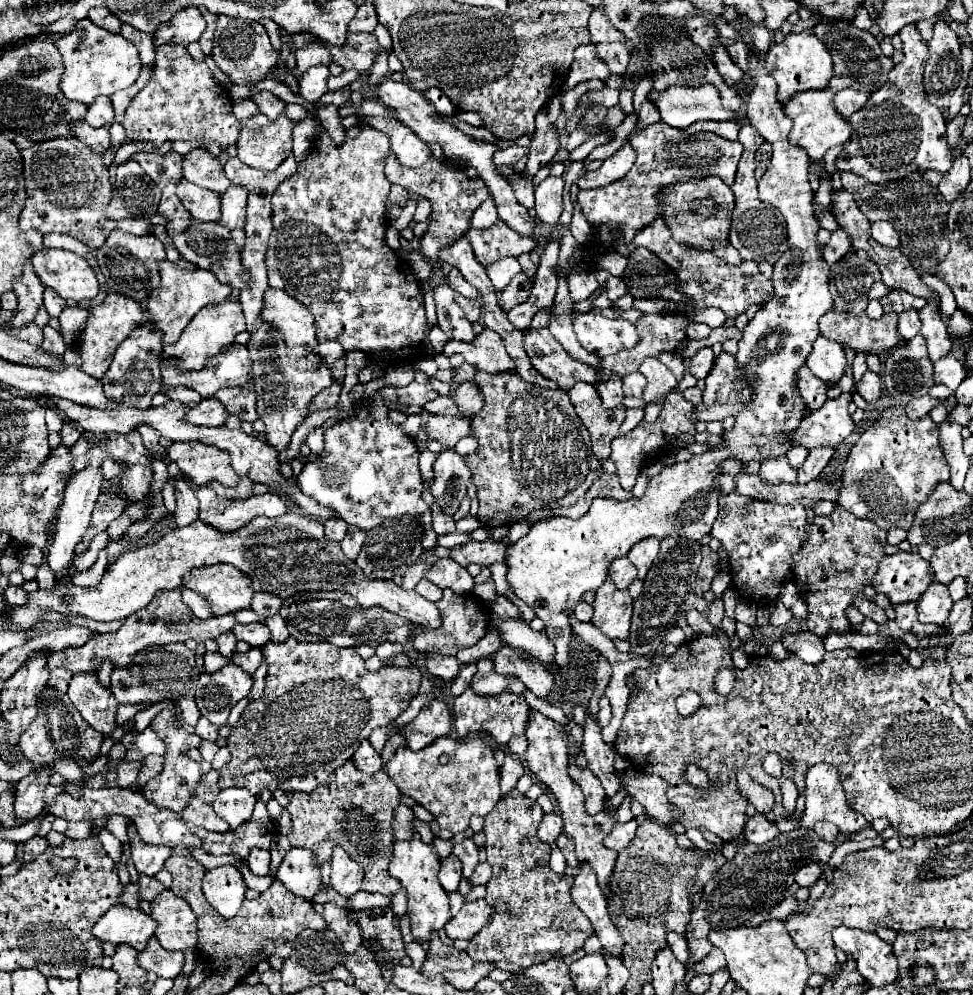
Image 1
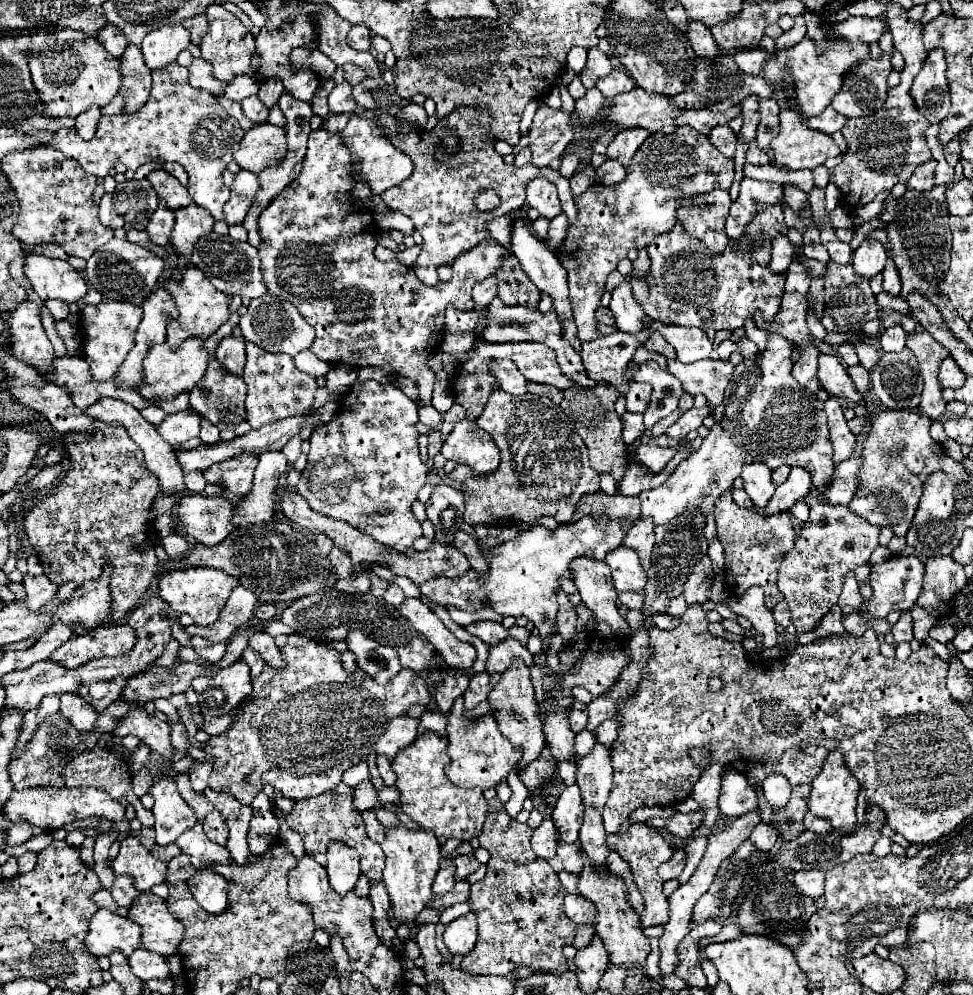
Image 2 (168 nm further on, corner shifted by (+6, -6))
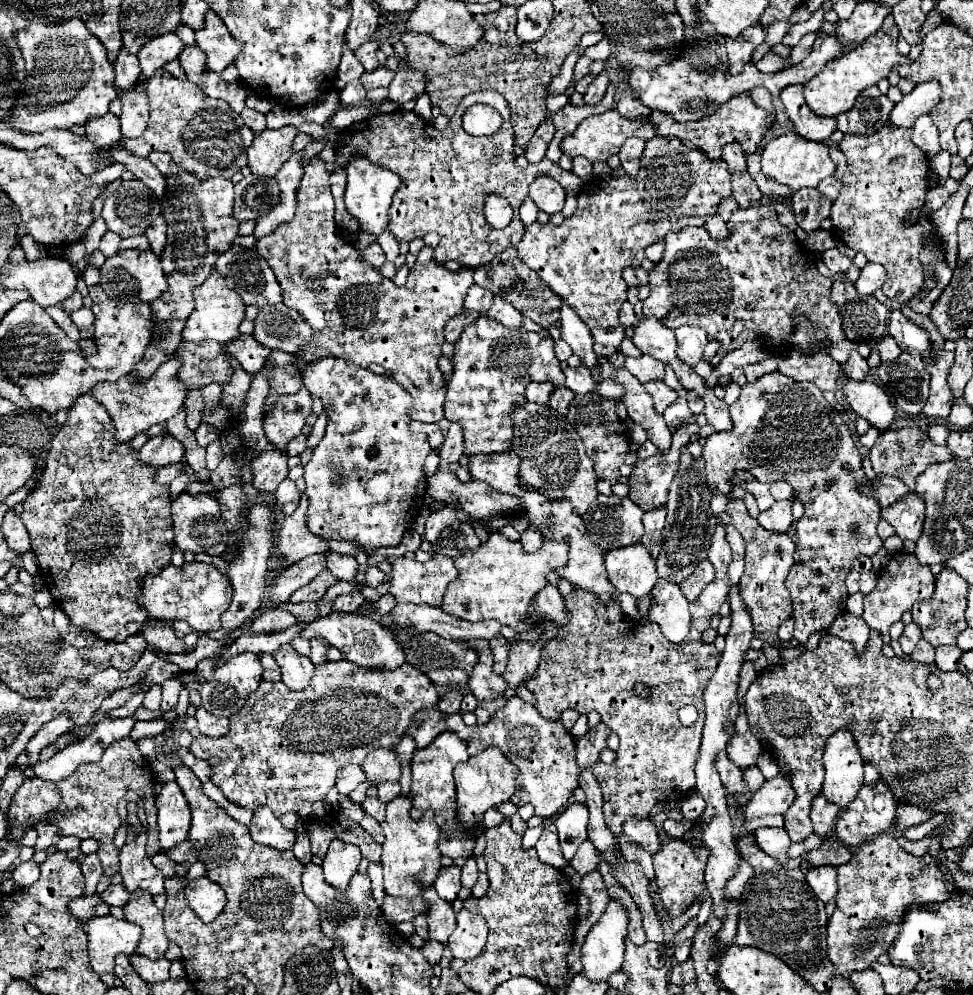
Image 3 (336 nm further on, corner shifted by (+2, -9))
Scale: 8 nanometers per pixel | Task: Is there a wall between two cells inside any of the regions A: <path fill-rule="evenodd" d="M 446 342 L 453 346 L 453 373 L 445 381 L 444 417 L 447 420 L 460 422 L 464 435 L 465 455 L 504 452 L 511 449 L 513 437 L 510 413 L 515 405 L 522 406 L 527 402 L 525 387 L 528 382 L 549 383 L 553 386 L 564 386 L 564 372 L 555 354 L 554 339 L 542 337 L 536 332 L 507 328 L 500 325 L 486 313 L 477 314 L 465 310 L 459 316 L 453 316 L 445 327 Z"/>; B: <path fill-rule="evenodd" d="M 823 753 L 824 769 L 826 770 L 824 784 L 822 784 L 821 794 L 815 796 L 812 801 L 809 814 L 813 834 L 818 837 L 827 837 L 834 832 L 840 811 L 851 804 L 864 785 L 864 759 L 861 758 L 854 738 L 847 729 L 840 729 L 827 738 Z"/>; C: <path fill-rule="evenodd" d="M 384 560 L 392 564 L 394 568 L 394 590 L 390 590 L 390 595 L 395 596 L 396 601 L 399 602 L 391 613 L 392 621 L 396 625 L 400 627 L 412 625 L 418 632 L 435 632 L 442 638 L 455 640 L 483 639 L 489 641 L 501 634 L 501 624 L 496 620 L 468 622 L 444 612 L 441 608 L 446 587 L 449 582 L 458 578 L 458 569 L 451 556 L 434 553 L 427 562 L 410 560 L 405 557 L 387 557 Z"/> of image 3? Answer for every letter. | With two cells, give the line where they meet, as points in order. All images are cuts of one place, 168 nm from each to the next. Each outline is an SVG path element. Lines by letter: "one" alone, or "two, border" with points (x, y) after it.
A: two, border (478, 314), (463, 328), (454, 344)
B: two, border (821, 792), (830, 801), (840, 810)
C: two, border (399, 603), (427, 603), (440, 607)

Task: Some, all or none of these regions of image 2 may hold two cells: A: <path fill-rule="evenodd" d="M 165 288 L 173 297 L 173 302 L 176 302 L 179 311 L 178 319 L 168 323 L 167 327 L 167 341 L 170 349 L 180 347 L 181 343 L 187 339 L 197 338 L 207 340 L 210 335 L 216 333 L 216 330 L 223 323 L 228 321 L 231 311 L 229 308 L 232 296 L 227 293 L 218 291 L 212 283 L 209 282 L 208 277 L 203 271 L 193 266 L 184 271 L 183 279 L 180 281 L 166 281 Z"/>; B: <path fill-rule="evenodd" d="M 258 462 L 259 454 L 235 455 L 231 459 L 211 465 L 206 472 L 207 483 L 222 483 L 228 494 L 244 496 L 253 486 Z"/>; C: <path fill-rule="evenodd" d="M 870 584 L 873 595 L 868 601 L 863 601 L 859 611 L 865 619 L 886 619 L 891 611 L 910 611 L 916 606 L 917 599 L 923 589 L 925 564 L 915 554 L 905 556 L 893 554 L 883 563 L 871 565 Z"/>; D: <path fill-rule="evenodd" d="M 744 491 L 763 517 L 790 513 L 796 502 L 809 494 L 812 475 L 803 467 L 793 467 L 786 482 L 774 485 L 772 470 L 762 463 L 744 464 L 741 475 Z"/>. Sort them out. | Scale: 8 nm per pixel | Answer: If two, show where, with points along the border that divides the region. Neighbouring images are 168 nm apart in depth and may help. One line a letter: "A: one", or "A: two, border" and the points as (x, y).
A: one
B: one
C: one
D: two, border (777, 486), (767, 503), (758, 509)

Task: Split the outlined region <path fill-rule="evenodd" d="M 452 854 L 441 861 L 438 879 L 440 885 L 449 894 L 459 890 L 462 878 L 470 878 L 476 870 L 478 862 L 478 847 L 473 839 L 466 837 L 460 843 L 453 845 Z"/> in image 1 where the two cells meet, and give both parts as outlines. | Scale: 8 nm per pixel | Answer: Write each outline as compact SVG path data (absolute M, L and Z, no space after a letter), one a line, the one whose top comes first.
M466 837L460 843L453 845L452 854L462 863L463 878L470 878L474 870L476 870L478 862L478 847L473 839Z
M454 854L448 855L441 861L438 879L440 885L449 894L451 891L459 890L459 883L463 878L462 867L461 861Z

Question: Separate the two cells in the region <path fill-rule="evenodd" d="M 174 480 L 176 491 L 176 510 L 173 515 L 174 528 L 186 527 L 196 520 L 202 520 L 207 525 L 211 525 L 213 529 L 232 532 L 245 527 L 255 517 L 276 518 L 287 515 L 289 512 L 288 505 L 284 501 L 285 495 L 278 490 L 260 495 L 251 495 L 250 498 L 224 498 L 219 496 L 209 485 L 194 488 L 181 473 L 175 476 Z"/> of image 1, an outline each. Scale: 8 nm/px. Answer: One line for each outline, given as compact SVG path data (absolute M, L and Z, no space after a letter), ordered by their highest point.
M178 474L175 480L176 510L173 515L174 528L186 527L199 520L199 501L195 488L185 480L183 474Z
M209 485L195 487L195 495L199 501L199 520L204 521L211 528L223 532L232 532L245 527L255 517L282 517L289 512L288 505L286 505L285 495L278 490L270 492L251 495L250 498L224 498L219 496Z

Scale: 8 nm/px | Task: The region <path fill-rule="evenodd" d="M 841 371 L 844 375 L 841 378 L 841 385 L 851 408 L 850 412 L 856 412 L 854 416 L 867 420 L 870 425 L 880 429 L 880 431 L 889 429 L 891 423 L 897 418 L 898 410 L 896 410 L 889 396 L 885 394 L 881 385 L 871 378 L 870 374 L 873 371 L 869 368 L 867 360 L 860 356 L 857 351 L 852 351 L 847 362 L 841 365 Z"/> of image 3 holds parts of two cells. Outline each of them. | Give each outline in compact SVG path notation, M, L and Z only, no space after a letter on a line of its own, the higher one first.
M852 351L847 362L841 365L841 371L845 377L851 380L863 381L871 378L872 370L869 368L868 362L860 353Z
M843 376L841 378L843 392L854 416L867 420L876 429L889 429L897 418L898 410L885 394L881 385L872 378L856 381Z

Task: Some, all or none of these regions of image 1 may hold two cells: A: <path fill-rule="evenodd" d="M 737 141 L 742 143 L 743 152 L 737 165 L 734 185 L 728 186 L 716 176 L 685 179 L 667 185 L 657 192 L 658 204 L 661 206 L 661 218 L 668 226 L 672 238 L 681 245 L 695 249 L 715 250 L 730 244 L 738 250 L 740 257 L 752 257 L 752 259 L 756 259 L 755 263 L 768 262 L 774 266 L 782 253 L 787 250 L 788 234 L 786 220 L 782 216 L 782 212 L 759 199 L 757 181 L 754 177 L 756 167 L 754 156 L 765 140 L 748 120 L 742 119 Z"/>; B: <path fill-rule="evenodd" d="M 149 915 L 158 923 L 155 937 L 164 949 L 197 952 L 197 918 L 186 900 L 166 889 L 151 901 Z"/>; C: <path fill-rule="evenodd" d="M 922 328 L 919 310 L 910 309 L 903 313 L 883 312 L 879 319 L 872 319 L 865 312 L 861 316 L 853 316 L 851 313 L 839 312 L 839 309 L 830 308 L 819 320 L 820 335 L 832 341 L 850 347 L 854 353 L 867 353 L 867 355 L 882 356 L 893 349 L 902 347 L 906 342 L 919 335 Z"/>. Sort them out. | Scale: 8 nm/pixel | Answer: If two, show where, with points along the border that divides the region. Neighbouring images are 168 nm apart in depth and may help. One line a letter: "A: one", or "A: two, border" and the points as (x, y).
A: two, border (731, 186), (734, 206), (728, 231), (729, 243)
B: one
C: two, border (899, 314), (897, 331), (906, 341)

